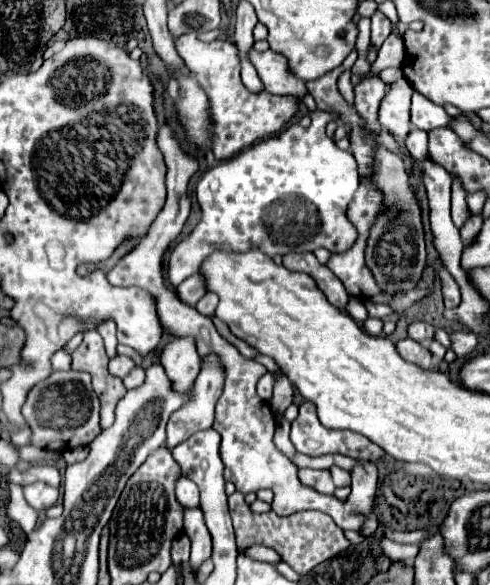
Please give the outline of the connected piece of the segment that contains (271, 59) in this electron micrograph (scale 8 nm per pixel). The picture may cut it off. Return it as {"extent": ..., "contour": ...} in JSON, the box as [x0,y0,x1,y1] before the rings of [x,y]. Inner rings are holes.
{"extent":[249,50,307,100],"contour":[[[251,50],[249,60],[257,68],[257,74],[259,74],[261,82],[265,84],[267,92],[271,92],[271,94],[289,94],[289,96],[295,96],[297,100],[307,96],[305,82],[297,80],[287,70],[287,60],[281,54],[273,52],[273,50],[265,50],[265,52]]]}

